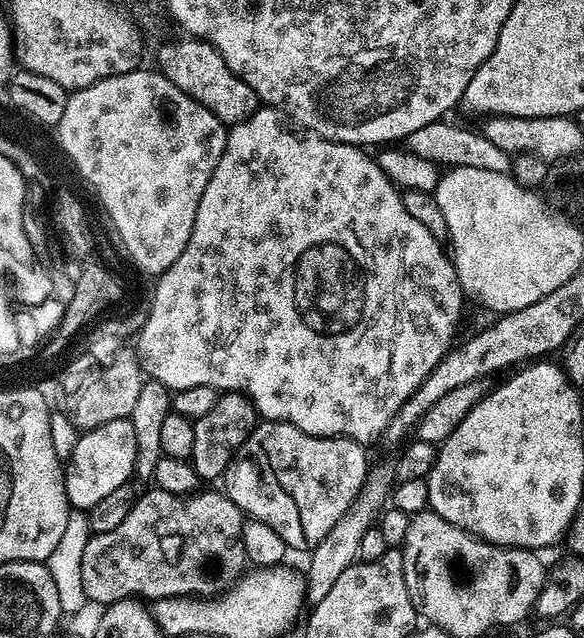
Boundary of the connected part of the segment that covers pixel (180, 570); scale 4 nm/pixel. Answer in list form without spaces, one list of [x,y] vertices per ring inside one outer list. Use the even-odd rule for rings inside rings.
[[[203,488],[194,496],[186,498],[168,490],[150,489],[135,498],[117,528],[101,534],[92,533],[85,544],[85,552],[81,555],[81,585],[85,588],[88,603],[100,602],[100,607],[106,608],[122,598],[158,600],[207,596],[216,589],[215,578],[227,578],[234,570],[244,569],[245,518],[226,494],[215,488]]]

